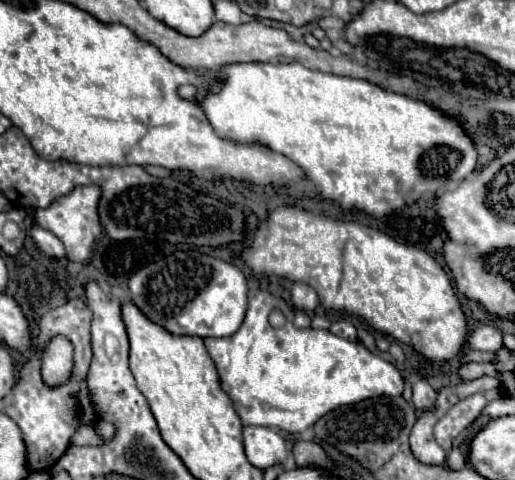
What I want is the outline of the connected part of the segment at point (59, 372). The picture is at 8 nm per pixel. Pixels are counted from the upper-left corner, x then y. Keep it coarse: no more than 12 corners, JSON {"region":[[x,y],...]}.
{"region":[[56,336],[42,354],[42,376],[54,386],[70,378],[72,344]]}

